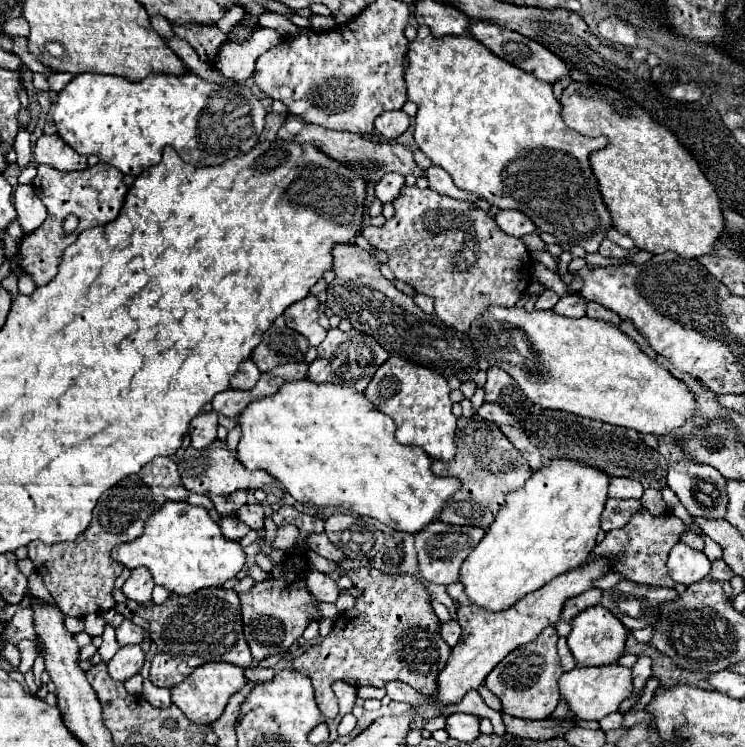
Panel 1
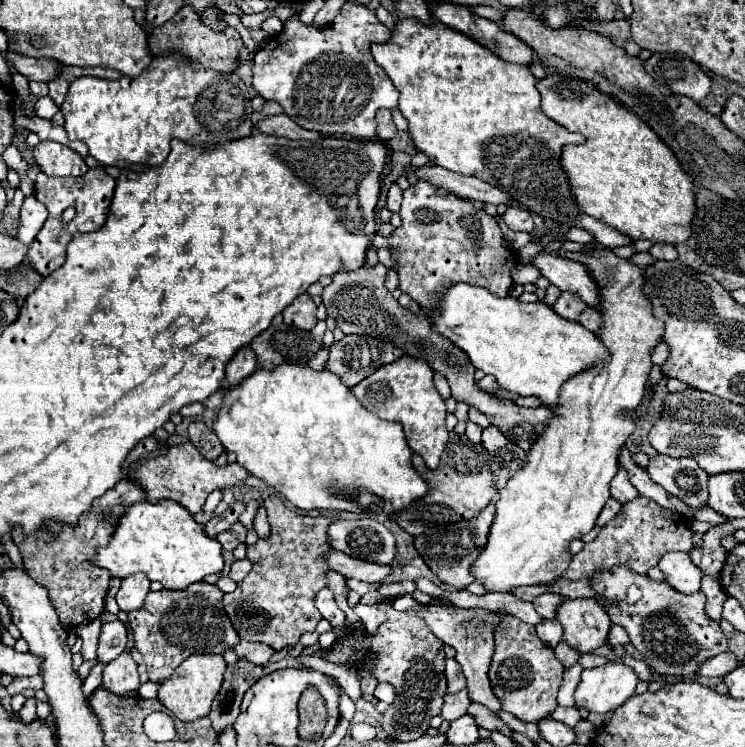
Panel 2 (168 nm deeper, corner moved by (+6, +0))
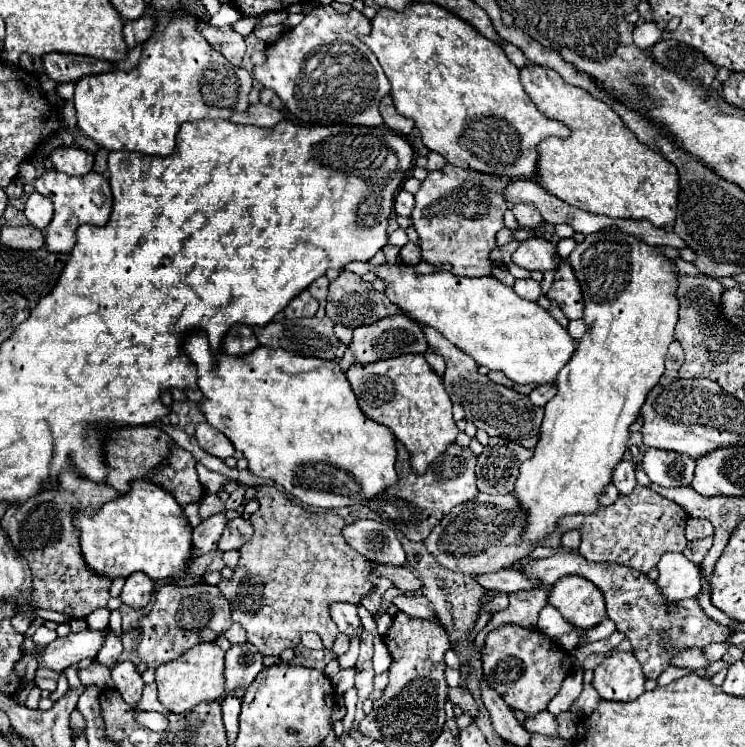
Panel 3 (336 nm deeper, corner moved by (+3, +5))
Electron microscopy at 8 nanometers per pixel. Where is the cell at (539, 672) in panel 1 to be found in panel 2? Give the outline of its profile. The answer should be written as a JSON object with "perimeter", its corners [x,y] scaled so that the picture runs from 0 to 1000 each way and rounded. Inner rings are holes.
{"perimeter":[[[679,826],[679,831],[668,837],[663,845],[663,880],[655,906],[677,952],[687,954],[703,968],[728,965],[749,946],[746,928],[754,914],[754,901],[757,893],[746,882],[744,869],[722,855],[717,837],[693,826]]]}

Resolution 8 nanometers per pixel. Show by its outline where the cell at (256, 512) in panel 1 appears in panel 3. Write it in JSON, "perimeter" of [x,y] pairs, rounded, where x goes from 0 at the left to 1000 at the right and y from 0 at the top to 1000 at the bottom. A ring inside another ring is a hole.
{"perimeter":[[[289,688],[278,696],[272,696],[256,715],[256,726],[259,726],[259,747],[267,747],[278,739],[286,739],[294,728],[294,720],[297,720],[297,712],[305,701],[305,693],[302,688]]]}

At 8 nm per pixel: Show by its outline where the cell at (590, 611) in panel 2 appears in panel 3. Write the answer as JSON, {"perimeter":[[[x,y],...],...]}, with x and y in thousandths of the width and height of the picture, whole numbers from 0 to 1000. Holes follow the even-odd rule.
{"perimeter":[[[758,771],[742,782],[737,809],[774,841],[796,841],[812,827],[812,806],[807,790],[780,771]]]}

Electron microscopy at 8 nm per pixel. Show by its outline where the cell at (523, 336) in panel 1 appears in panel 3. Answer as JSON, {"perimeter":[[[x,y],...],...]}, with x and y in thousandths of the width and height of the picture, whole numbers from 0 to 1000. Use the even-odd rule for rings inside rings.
{"perimeter":[[[506,356],[501,364],[519,378],[517,394],[519,399],[552,428],[565,436],[579,436],[603,452],[619,471],[630,474],[643,490],[654,490],[656,495],[675,498],[691,514],[742,514],[748,498],[764,479],[774,458],[761,447],[758,439],[748,434],[748,428],[732,418],[721,404],[702,402],[691,394],[689,386],[672,380],[662,369],[651,372],[624,372],[608,369],[605,364],[579,364],[579,367],[560,367],[554,356]]]}

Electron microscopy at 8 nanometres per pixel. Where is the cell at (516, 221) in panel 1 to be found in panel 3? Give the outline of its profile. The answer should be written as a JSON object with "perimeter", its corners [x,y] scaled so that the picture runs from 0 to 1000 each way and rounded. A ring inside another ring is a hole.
{"perimeter":[[[691,273],[689,286],[691,286],[697,303],[705,303],[705,305],[718,305],[729,295],[723,281],[715,273]]]}

